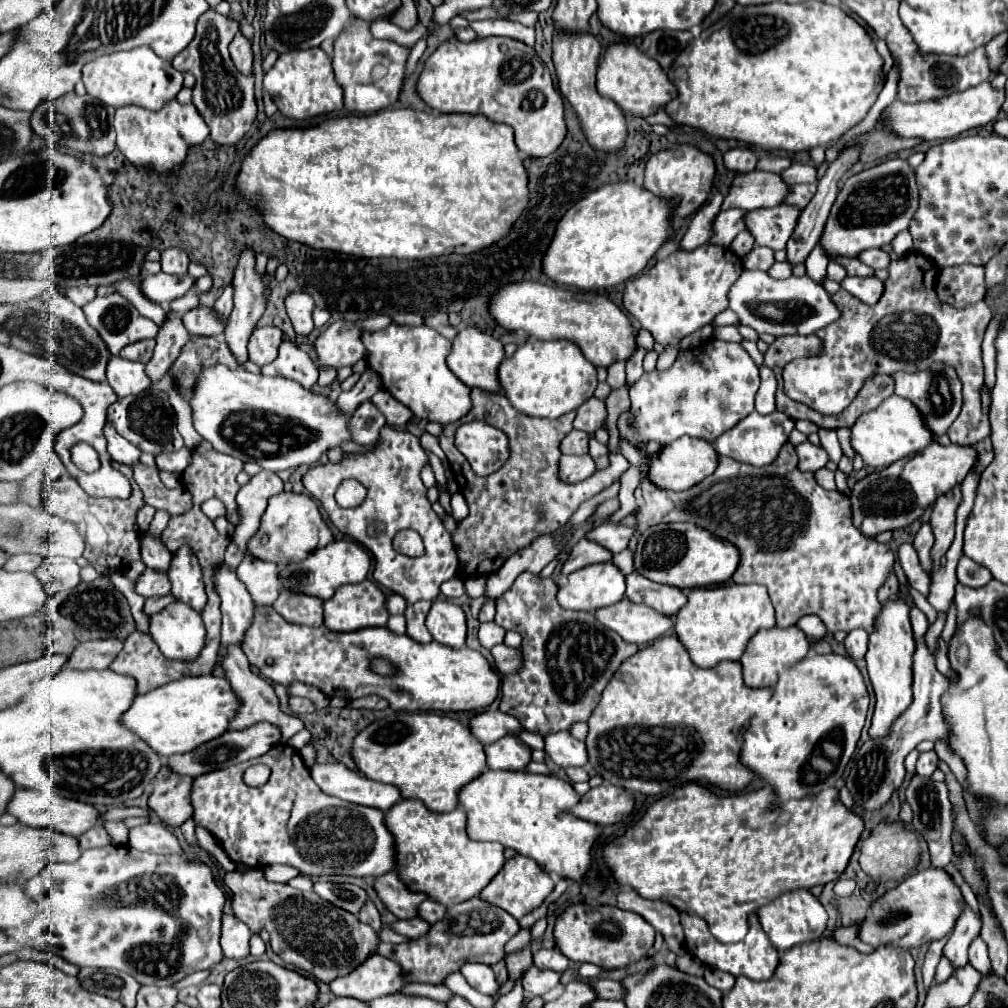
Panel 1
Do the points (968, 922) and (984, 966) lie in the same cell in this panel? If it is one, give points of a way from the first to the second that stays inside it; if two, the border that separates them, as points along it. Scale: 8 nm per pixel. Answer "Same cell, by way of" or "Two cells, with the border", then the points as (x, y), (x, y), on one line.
Two cells, with the border (969, 963), (968, 948), (971, 946), (972, 940), (980, 935)

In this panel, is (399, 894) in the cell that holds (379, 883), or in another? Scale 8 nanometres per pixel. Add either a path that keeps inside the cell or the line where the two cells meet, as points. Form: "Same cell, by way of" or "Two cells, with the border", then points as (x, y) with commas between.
Same cell, by way of (394, 894)

